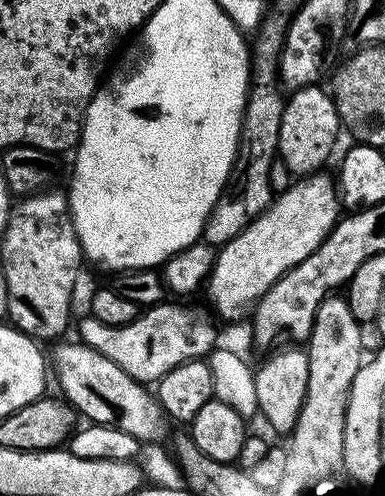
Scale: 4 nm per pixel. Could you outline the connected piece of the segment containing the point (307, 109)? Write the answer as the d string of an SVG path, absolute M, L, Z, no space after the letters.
M319 85L292 90L286 96L281 117L278 158L282 159L290 174L295 177L310 175L331 155L335 138L341 132L341 122L332 96Z

